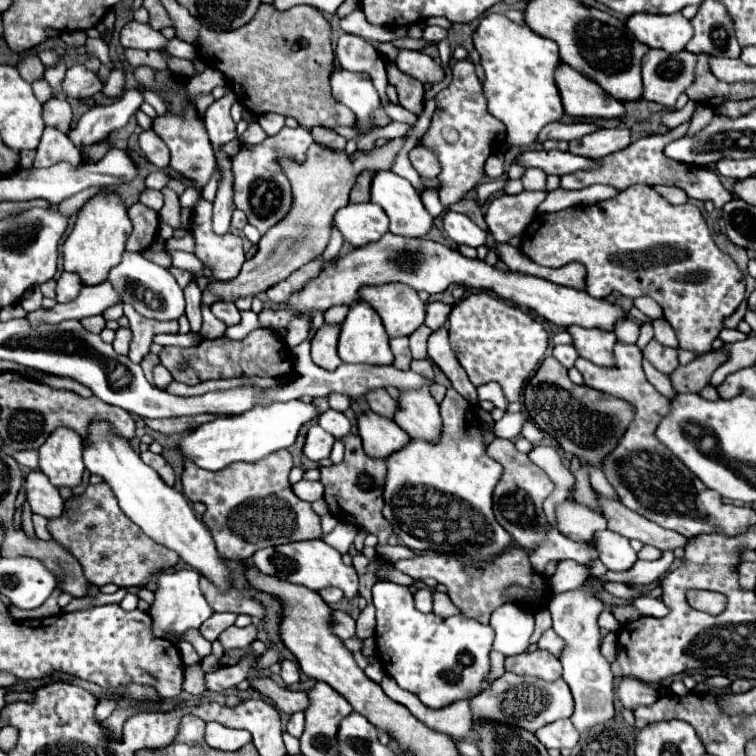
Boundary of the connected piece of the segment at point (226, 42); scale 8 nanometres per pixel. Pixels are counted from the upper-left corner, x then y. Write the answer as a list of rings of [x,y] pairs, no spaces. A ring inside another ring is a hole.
[[[262,3],[250,23],[234,31],[200,31],[198,39],[198,53],[208,67],[214,67],[224,73],[230,87],[234,89],[238,103],[242,103],[250,113],[264,115],[264,113],[280,113],[286,117],[294,117],[302,127],[312,129],[316,125],[324,127],[352,127],[356,123],[354,113],[336,103],[330,95],[328,75],[334,61],[334,51],[330,45],[330,23],[324,15],[312,5],[298,5],[288,11],[278,11],[274,5]]]

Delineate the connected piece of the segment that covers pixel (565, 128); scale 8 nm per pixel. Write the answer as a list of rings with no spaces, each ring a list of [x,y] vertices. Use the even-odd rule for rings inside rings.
[[[548,123],[548,127],[544,127],[544,131],[540,131],[538,135],[538,143],[544,143],[546,139],[556,139],[556,141],[574,141],[580,139],[582,135],[588,135],[592,131],[596,131],[596,125],[590,123]]]

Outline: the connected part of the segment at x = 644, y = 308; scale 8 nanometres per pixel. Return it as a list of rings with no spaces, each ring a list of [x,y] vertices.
[[[646,295],[640,297],[640,299],[636,299],[634,305],[636,305],[646,317],[650,317],[650,319],[658,319],[658,317],[662,317],[662,307],[660,307],[654,299],[648,299]]]

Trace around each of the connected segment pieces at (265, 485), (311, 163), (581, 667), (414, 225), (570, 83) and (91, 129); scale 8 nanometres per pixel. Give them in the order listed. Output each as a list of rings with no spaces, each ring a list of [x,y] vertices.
[[[274,451],[268,455],[268,459],[252,463],[232,463],[226,469],[220,471],[204,471],[188,459],[184,459],[184,473],[182,473],[182,487],[188,501],[200,501],[206,505],[204,525],[210,529],[216,549],[226,559],[250,559],[254,551],[270,547],[270,545],[282,545],[292,541],[304,541],[304,539],[320,539],[320,517],[312,511],[312,507],[298,499],[288,483],[288,473],[292,469],[292,455],[284,451]]]
[[[398,137],[398,139],[390,139],[382,147],[374,147],[372,151],[366,151],[366,153],[356,151],[356,155],[348,157],[346,151],[332,151],[330,147],[324,147],[314,141],[312,147],[308,147],[308,155],[304,161],[280,157],[278,163],[292,185],[292,211],[288,211],[288,215],[280,223],[276,223],[276,227],[270,227],[262,235],[262,239],[258,241],[256,255],[242,265],[242,271],[238,277],[230,281],[212,279],[204,291],[210,291],[220,301],[236,301],[240,297],[254,297],[270,289],[278,281],[286,279],[292,271],[296,271],[304,263],[320,257],[326,245],[330,243],[334,213],[340,207],[348,205],[348,193],[356,177],[360,175],[360,171],[390,169],[396,155],[404,147],[404,143],[406,143],[406,137]]]
[[[580,587],[580,589],[574,589],[574,591],[566,591],[566,593],[556,593],[548,601],[548,611],[550,611],[552,621],[554,621],[554,631],[566,641],[566,647],[560,655],[560,663],[564,667],[564,677],[562,679],[570,685],[570,691],[572,691],[572,697],[574,697],[574,713],[572,713],[570,721],[580,733],[584,733],[588,727],[602,725],[608,719],[614,719],[614,715],[616,715],[614,677],[610,673],[610,663],[600,653],[600,629],[598,629],[598,623],[596,623],[600,611],[604,607],[602,607],[602,601],[596,593],[586,593],[584,589],[590,589],[590,587]]]
[[[376,171],[374,179],[372,179],[370,195],[372,195],[372,203],[378,203],[386,211],[386,215],[390,217],[390,231],[394,235],[422,237],[430,231],[432,215],[424,209],[420,195],[414,191],[414,187],[406,179],[402,179],[400,175],[396,175],[392,171]]]
[[[562,63],[556,71],[556,85],[562,95],[564,111],[572,117],[614,119],[626,115],[626,109],[618,99],[604,93],[598,83],[586,79],[566,63]]]
[[[130,89],[120,101],[104,107],[92,107],[88,113],[84,113],[76,127],[68,131],[68,139],[72,139],[72,143],[76,143],[76,147],[82,151],[84,147],[106,139],[112,131],[122,129],[140,105],[140,89]]]

